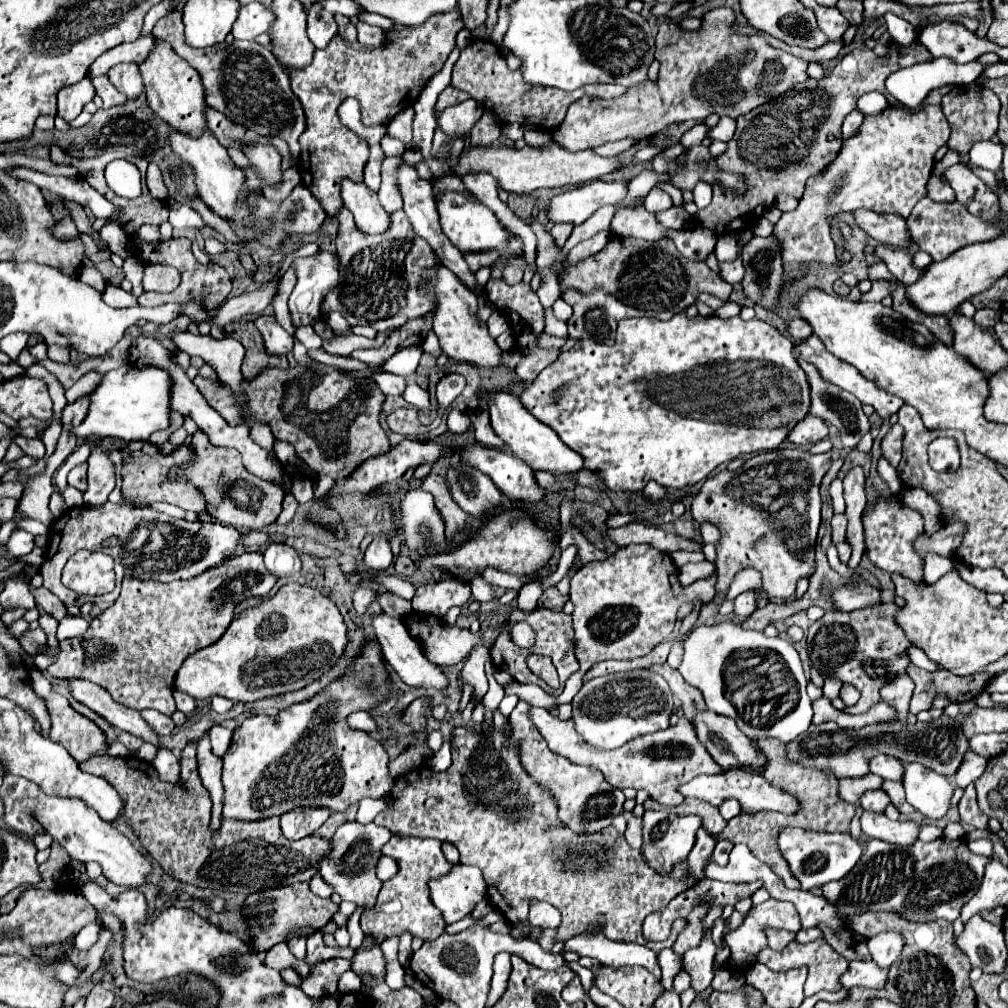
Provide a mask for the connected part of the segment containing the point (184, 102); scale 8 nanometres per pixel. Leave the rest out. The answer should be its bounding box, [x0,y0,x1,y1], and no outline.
[139,38,205,134]

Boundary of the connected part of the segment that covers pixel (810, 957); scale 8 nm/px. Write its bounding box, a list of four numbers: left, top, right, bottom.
[759,940,847,992]

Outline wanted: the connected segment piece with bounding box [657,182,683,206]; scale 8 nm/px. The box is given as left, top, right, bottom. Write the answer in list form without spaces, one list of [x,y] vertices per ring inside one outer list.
[[[659,182],[659,184],[657,184],[657,188],[661,188],[667,192],[671,196],[675,206],[681,206],[683,203],[683,196],[681,191],[671,185],[669,182]]]

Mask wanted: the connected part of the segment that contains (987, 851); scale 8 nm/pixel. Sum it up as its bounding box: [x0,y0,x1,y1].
[969,840,993,856]

